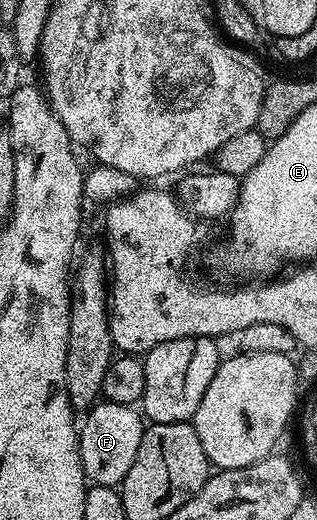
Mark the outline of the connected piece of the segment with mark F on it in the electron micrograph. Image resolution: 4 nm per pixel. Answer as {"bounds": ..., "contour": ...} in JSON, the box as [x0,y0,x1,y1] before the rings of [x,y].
{"bounds":[79,401,145,488],"contour":[[[100,401],[86,412],[79,432],[79,452],[83,473],[97,487],[118,488],[122,484],[125,473],[133,466],[133,457],[137,457],[137,449],[141,445],[145,419],[135,407],[126,407]]]}

